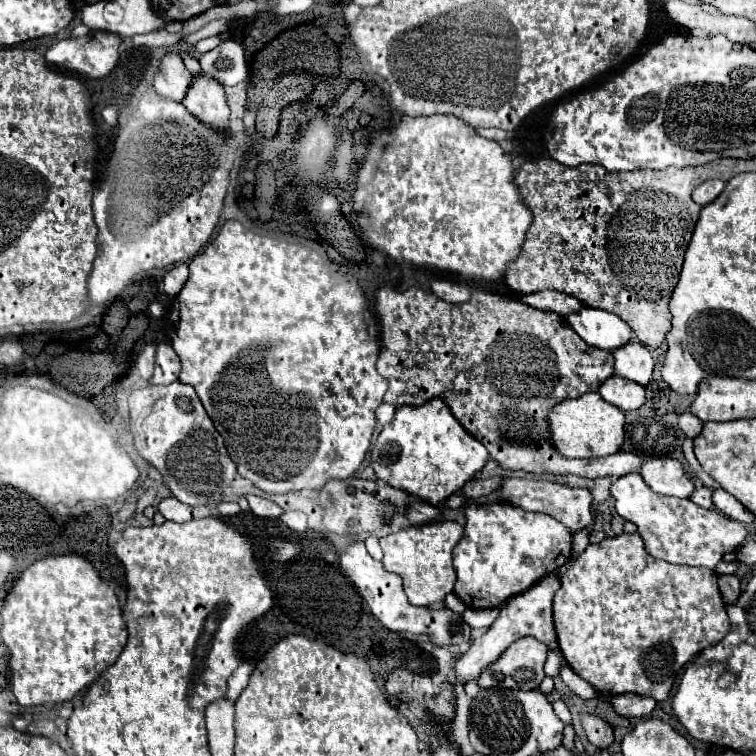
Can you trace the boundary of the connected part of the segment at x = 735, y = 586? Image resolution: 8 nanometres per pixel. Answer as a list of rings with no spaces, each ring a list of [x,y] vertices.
[[[726,574],[726,576],[718,576],[718,586],[722,592],[722,598],[726,604],[732,604],[738,596],[740,596],[740,582],[734,574]]]

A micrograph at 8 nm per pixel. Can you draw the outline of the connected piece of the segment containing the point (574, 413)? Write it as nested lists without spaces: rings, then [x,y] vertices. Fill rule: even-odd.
[[[598,392],[582,394],[574,400],[564,400],[556,404],[548,414],[550,430],[552,430],[552,442],[558,448],[558,452],[566,458],[602,458],[610,456],[620,450],[624,442],[624,412],[620,408],[614,408]]]

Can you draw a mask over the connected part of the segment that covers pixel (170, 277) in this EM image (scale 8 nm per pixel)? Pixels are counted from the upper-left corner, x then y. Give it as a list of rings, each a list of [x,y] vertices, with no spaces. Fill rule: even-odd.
[[[182,262],[182,264],[172,266],[168,272],[164,272],[164,278],[162,278],[166,294],[174,298],[182,290],[182,286],[184,286],[186,280],[188,280],[188,264]]]

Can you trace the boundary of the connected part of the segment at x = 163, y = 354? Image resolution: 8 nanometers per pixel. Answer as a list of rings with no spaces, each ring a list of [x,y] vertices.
[[[160,342],[156,350],[156,368],[150,384],[170,384],[180,376],[180,360],[168,342]]]

